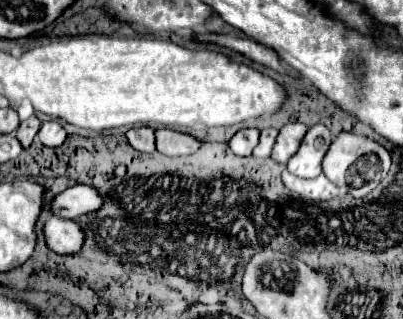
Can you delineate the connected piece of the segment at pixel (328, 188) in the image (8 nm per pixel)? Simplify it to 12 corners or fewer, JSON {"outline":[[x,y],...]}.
{"outline":[[283,173],[289,191],[303,199],[329,201],[339,195],[325,175],[301,179]]}

